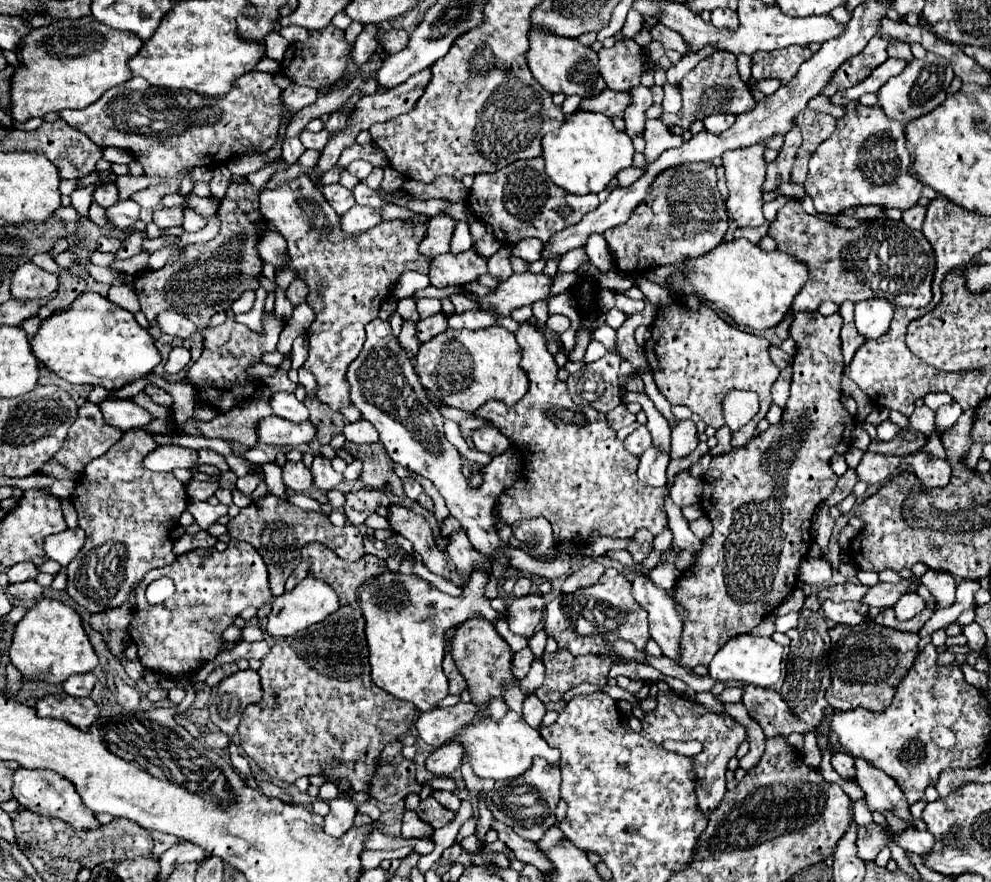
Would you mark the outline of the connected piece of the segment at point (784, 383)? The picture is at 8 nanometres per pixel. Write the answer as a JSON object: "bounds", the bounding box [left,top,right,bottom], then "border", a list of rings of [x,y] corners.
{"bounds":[772,366,792,408],"border":[[[786,366],[784,370],[780,370],[780,376],[778,376],[778,380],[774,382],[774,386],[772,386],[772,398],[774,398],[774,402],[776,402],[780,408],[786,406],[788,392],[790,392],[790,378],[792,378],[792,368]]]}

